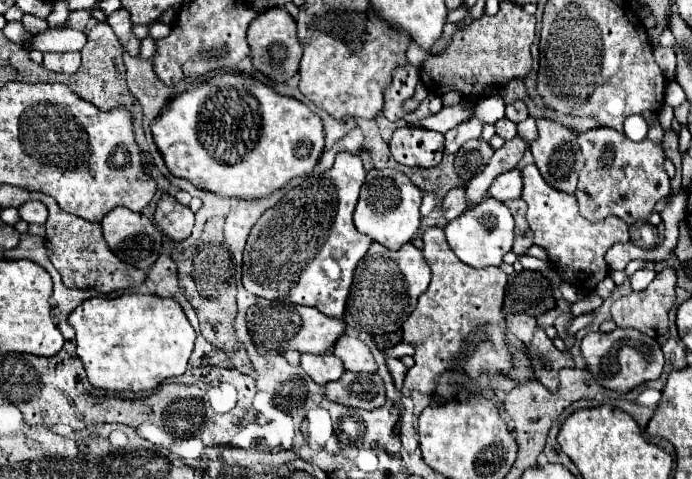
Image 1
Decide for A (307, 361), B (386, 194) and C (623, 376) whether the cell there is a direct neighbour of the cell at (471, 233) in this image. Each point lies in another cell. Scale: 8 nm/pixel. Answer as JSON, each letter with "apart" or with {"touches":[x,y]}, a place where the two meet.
{"A":"apart","B":"apart","C":"apart"}

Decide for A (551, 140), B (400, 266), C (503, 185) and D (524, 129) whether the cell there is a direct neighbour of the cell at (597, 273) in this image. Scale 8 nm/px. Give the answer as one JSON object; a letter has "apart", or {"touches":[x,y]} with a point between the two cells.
{"A":{"touches":[550,184]},"B":"apart","C":{"touches":[522,182]},"D":"apart"}

